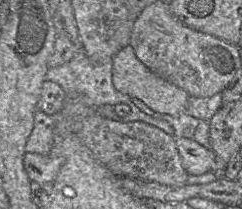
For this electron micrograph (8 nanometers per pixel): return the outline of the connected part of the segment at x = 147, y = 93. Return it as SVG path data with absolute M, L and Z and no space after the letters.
M128 45L123 47L112 58L112 82L116 90L137 98L155 112L169 115L186 113L190 95L182 88L159 77L148 69L135 55L133 48Z

